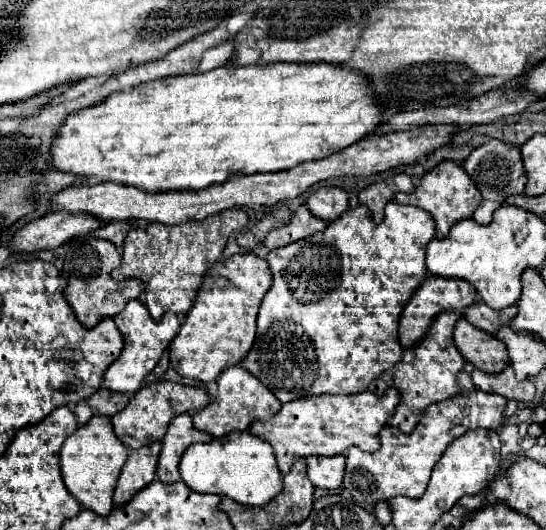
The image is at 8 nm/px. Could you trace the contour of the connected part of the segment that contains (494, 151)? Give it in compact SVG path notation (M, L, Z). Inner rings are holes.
M489 140L487 144L475 148L475 150L469 154L469 158L463 162L463 168L465 168L465 172L471 176L471 180L475 182L475 186L479 188L479 192L481 192L481 196L483 196L481 206L479 206L479 208L475 210L475 214L473 214L475 222L479 222L479 224L489 224L493 212L505 202L505 198L507 198L509 194L521 194L521 192L523 192L523 186L525 186L525 182L527 182L519 148L513 146L513 144L501 142L501 140ZM483 180L489 180L489 190L483 190L483 188L485 188Z

